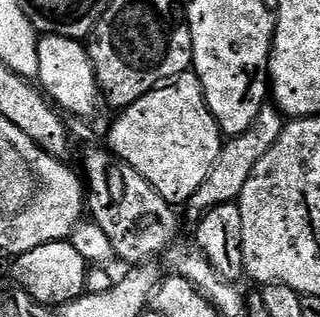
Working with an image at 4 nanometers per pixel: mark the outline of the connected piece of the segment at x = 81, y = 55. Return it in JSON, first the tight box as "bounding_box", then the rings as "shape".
{"bounding_box":[36,34,103,118],"shape":[[[47,34],[38,37],[37,51],[39,72],[36,81],[49,100],[60,107],[66,115],[78,114],[81,118],[89,118],[103,106],[101,85],[97,82],[89,51],[78,39]]]}

